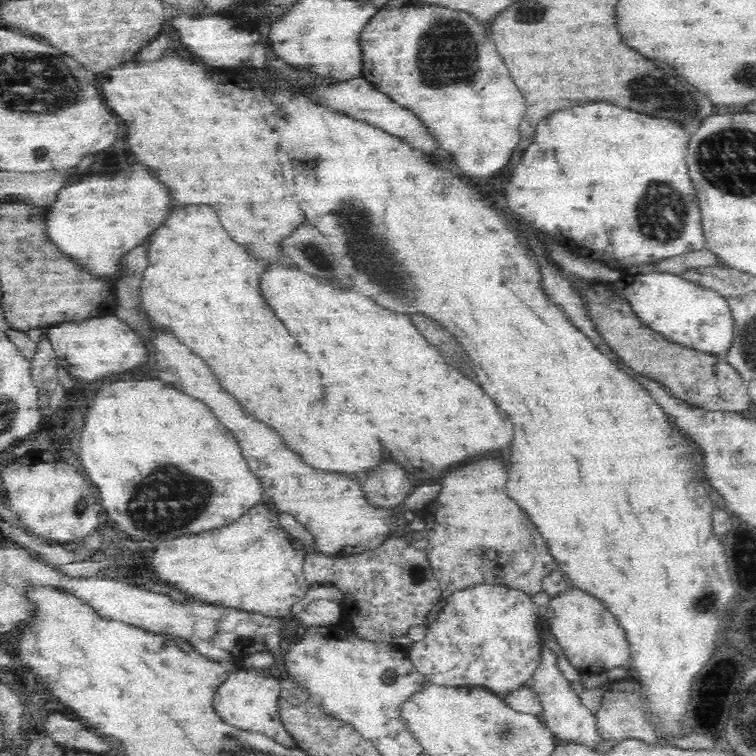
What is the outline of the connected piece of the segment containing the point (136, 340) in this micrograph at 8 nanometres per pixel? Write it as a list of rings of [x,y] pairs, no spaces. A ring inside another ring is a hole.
[[[115,313],[87,318],[70,324],[60,323],[45,329],[45,334],[58,355],[58,366],[64,367],[72,377],[82,378],[86,382],[100,379],[109,374],[118,374],[129,370],[142,370],[148,366],[146,341],[120,320]]]

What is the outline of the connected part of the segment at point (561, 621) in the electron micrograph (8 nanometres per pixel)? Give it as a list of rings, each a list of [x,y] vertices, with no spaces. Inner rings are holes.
[[[569,588],[564,594],[560,593],[556,598],[550,599],[544,613],[548,628],[556,637],[562,652],[582,674],[594,675],[614,667],[627,666],[629,656],[624,630],[594,598],[586,596],[578,588]]]

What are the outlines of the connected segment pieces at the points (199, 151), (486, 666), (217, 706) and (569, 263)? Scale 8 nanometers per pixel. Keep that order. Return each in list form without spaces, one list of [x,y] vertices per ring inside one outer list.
[[[174,54],[162,58],[166,60],[158,60],[152,64],[128,62],[126,66],[102,74],[104,98],[108,106],[126,120],[128,144],[136,160],[144,164],[158,178],[158,182],[168,188],[170,198],[176,204],[220,204],[220,212],[216,214],[220,216],[224,228],[238,244],[246,246],[246,250],[254,258],[272,265],[292,264],[284,256],[284,248],[276,244],[282,244],[290,234],[294,234],[294,230],[306,222],[306,216],[294,200],[286,178],[282,176],[282,166],[278,162],[280,136],[278,132],[266,130],[266,116],[262,116],[262,110],[258,112],[256,100],[248,104],[236,102],[238,96],[264,94],[264,90],[260,86],[246,88],[246,82],[242,86],[236,74],[208,70],[204,63],[194,64],[190,60],[180,60]]]
[[[482,583],[453,592],[436,622],[427,626],[426,638],[407,651],[428,683],[476,685],[504,696],[529,684],[539,667],[542,634],[538,620],[538,608],[525,592]]]
[[[259,669],[234,670],[228,675],[228,680],[220,684],[212,702],[216,714],[230,726],[236,726],[250,732],[261,732],[272,737],[278,744],[286,748],[298,749],[296,741],[286,730],[278,712],[279,692],[281,691],[279,680],[272,678],[272,672]]]
[[[548,244],[548,254],[560,264],[560,268],[569,277],[575,277],[577,280],[598,283],[616,282],[624,273],[620,270],[610,270],[610,267],[590,257],[574,258],[573,252],[568,252],[564,246],[558,244]]]

